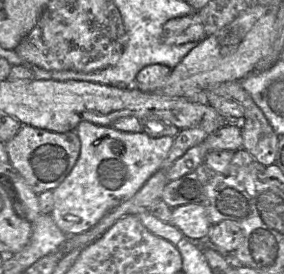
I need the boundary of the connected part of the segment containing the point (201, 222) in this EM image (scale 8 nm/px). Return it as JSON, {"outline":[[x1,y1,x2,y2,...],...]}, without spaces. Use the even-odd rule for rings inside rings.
{"outline":[[200,203,172,208,171,223,189,240,205,241,212,227,205,207]]}

